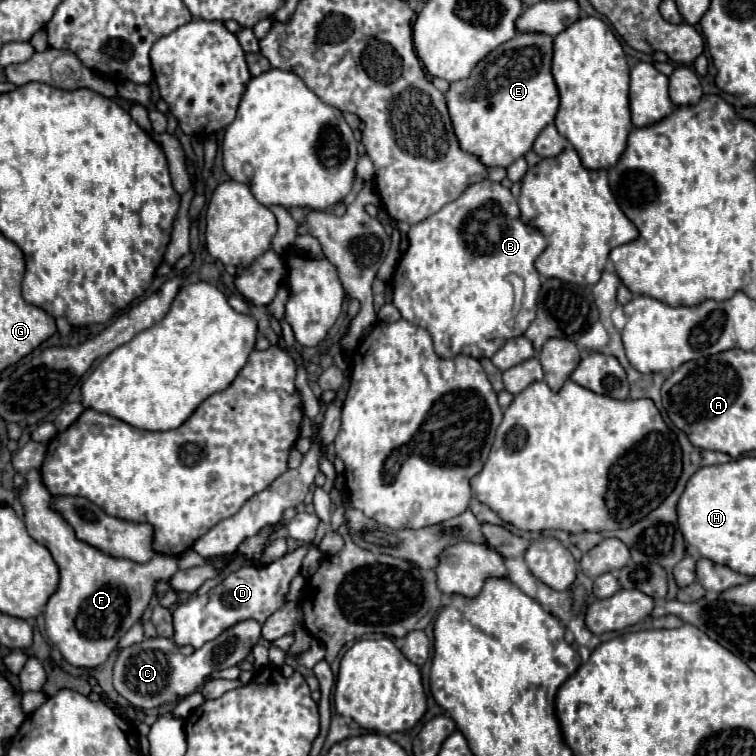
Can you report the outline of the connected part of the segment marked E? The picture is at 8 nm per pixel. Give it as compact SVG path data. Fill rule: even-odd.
M518 33L514 39L496 47L490 55L486 55L468 75L468 79L454 81L446 93L446 105L452 119L452 129L456 131L456 139L460 149L476 155L486 167L504 167L508 169L516 159L524 157L536 135L554 121L558 111L558 89L550 73L552 61L552 37L544 33Z

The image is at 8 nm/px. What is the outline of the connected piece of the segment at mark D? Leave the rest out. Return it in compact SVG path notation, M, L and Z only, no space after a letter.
M320 521L313 544L300 545L268 565L244 565L242 569L224 575L224 579L216 587L212 587L206 595L192 597L186 603L178 605L176 611L172 613L176 645L192 645L194 649L200 649L204 643L216 639L222 631L244 619L256 619L260 625L264 625L264 621L286 603L290 583L300 573L306 553L312 547L317 547L329 530L330 526Z

